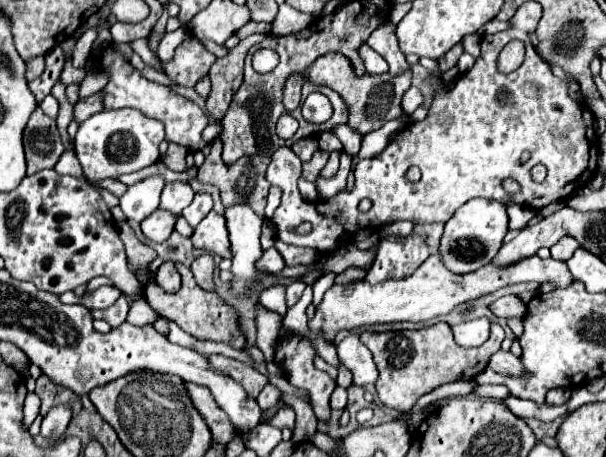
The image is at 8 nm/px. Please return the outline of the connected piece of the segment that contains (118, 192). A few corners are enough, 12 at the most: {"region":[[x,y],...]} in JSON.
{"region":[[102,180],[100,186],[118,198],[128,190],[120,180]]}

